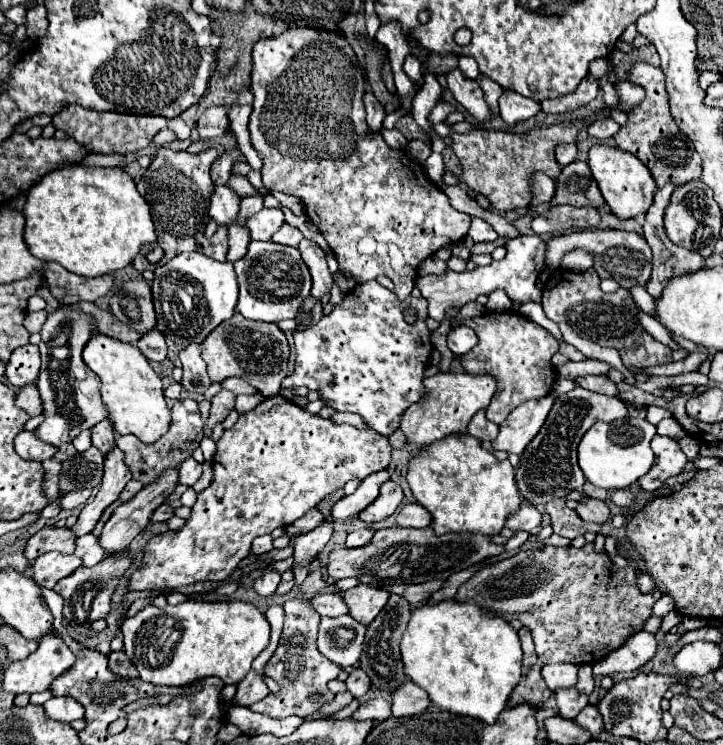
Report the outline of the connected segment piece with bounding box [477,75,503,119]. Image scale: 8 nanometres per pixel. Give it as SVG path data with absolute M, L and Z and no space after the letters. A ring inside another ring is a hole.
M483 75L477 77L477 83L481 85L481 89L485 93L485 101L491 109L491 119L497 119L499 117L499 103L497 101L499 101L503 89L499 85L495 85L495 81L491 81L489 77L483 77Z

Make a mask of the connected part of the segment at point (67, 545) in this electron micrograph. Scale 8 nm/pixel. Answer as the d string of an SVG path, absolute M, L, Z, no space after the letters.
M43 527L27 541L23 555L27 557L29 563L33 563L41 553L49 553L49 551L73 553L73 549L75 549L75 535L67 527L65 529Z

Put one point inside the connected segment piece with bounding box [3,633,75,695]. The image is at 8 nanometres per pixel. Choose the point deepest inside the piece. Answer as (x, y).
(36, 673)

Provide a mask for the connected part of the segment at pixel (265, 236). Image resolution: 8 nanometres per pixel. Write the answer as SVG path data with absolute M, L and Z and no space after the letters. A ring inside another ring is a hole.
M277 207L277 209L261 209L259 213L255 213L253 217L249 217L247 221L247 229L251 233L251 239L257 239L257 241L269 241L271 235L275 231L281 229L281 225L285 223L285 215L283 211Z

